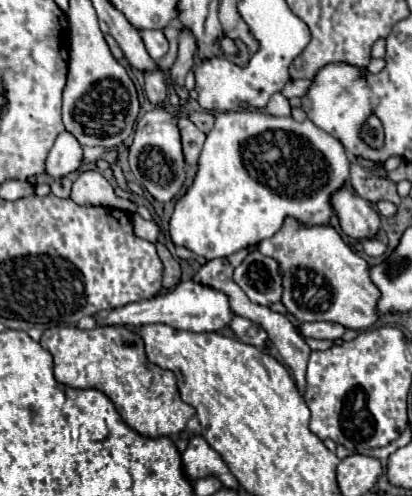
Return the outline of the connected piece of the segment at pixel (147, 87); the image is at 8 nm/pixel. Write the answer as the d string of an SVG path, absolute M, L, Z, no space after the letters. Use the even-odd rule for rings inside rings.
M160 67L152 69L152 71L144 71L144 93L150 99L150 103L162 105L162 101L166 99L166 85L164 85L164 77Z

